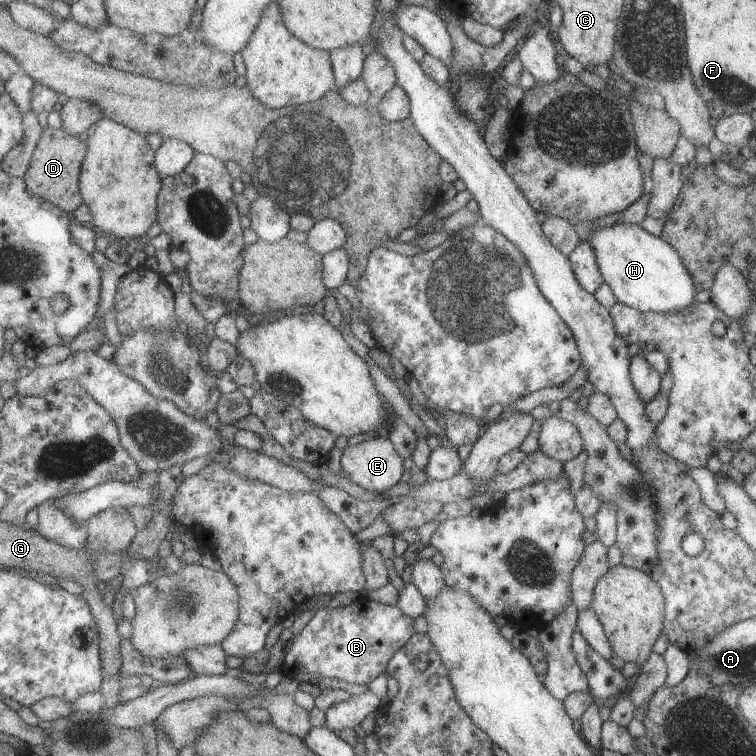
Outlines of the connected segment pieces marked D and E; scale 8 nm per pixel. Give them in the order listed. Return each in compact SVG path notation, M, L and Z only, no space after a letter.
M47 127L32 158L32 164L24 176L31 195L44 198L68 213L75 212L84 203L81 192L81 169L89 152L88 141L79 140L65 128Z
M378 435L374 439L363 441L357 445L349 445L344 450L342 465L348 477L359 486L375 493L384 493L401 482L405 474L403 457L397 452L393 441L386 435Z

